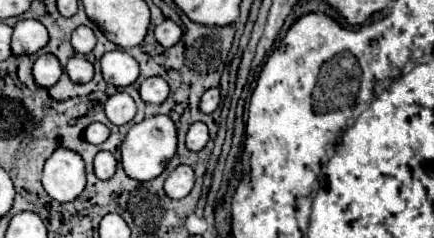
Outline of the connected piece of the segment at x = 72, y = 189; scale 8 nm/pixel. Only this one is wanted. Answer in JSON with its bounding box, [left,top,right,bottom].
[43,149,85,203]

